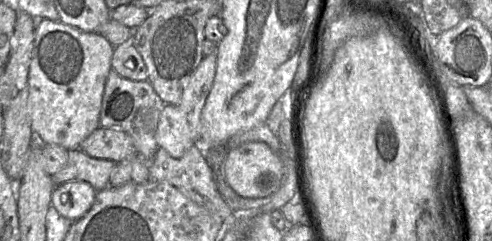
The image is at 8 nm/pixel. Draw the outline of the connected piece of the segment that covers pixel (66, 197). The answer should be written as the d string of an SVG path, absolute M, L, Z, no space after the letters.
M69 181L56 186L51 205L72 222L83 217L92 207L97 191L85 181Z

